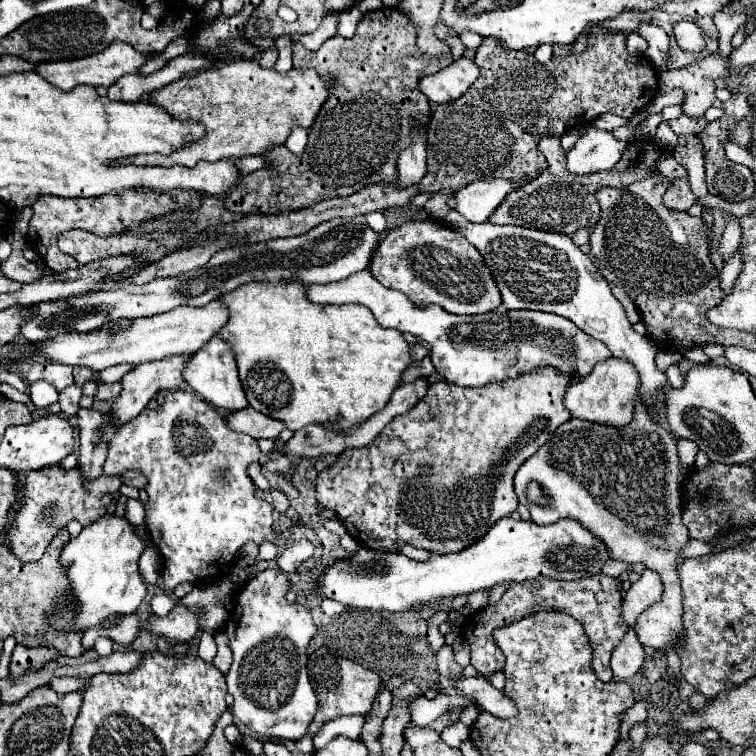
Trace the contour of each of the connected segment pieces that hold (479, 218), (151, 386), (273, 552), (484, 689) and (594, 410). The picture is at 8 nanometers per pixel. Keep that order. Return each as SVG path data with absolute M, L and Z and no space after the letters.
M503 179L471 183L455 193L457 211L471 223L485 223L509 191L513 191L513 183L505 183Z
M185 353L185 355L171 355L171 357L165 357L165 359L159 359L159 361L149 361L149 363L143 363L139 367L135 367L131 373L127 373L121 381L123 385L123 391L121 395L115 399L113 407L111 407L111 413L113 413L113 421L115 425L105 425L105 439L111 441L113 435L119 431L119 425L121 423L127 423L129 419L137 417L145 407L147 403L159 393L159 391L179 391L179 389L185 389L187 383L183 379L183 369L185 365L189 363L191 355Z
M267 541L264 542L259 548L259 554L255 557L253 565L255 565L255 563L259 563L259 561L276 560L279 555L278 548Z
M457 677L451 681L451 685L463 695L469 695L481 709L501 719L509 719L517 713L513 701L503 691L495 689L485 677Z
M611 357L605 363L599 363L595 371L587 375L587 379L575 381L569 385L565 395L565 407L569 409L571 417L583 419L589 423L603 423L611 427L625 427L633 421L635 405L637 405L637 371L631 363L625 363L623 359Z

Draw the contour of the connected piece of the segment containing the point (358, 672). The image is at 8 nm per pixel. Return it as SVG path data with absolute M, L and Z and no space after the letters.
M327 647L317 649L315 653L309 655L307 661L307 669L309 669L309 679L311 685L315 689L317 695L317 715L309 727L309 735L313 737L327 721L341 717L341 715L367 715L371 711L371 705L377 697L377 693L383 689L383 681L375 671L369 671L357 663L353 663L351 659L345 659L333 651L329 651Z

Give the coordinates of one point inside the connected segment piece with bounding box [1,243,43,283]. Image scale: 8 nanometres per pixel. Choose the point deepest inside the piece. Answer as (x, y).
(17, 268)

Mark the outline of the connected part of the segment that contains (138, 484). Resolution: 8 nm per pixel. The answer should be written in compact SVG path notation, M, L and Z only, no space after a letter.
M125 471L121 475L121 479L123 479L125 485L135 487L135 489L145 489L147 487L147 477L141 471Z

